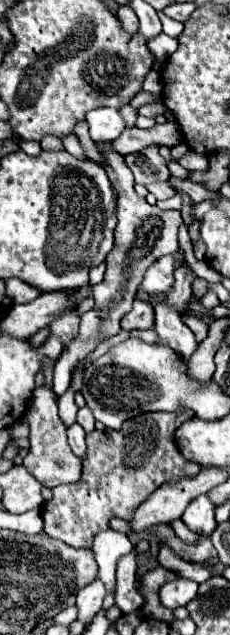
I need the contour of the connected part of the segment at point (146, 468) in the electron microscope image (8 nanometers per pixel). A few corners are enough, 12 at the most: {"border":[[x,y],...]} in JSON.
{"border":[[180,413],[86,435],[82,477],[52,489],[44,533],[92,547],[168,479],[202,471]]}

